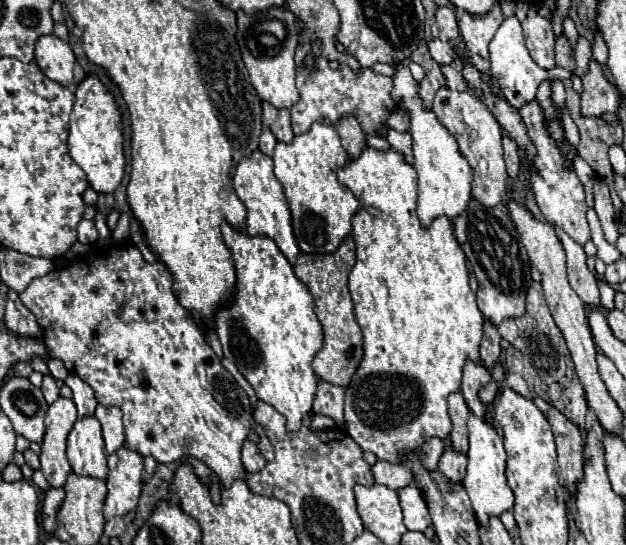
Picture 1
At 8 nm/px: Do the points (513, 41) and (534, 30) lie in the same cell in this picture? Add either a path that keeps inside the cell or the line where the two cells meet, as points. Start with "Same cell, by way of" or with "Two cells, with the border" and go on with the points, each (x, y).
Two cells, with the border (521, 22), (529, 54), (537, 63), (537, 66), (544, 68), (544, 71), (554, 70), (557, 66)

